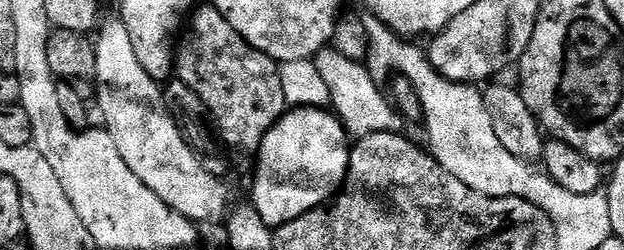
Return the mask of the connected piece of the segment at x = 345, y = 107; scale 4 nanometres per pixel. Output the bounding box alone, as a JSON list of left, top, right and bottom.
[312,49,395,137]

